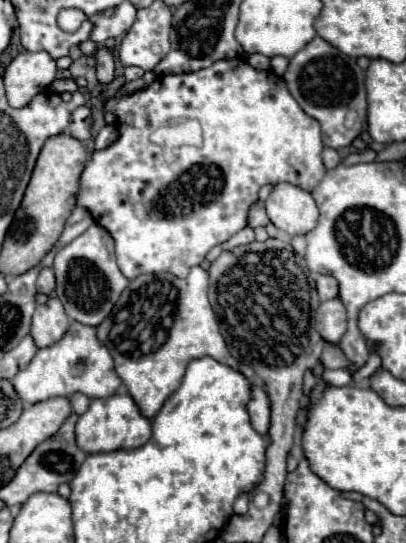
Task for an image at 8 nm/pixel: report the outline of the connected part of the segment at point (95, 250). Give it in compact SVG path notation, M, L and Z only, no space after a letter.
M94 223L80 237L64 245L54 255L54 273L56 273L56 295L62 301L66 315L78 323L100 325L106 315L110 315L120 293L126 289L128 279L116 265L114 241L110 233Z

